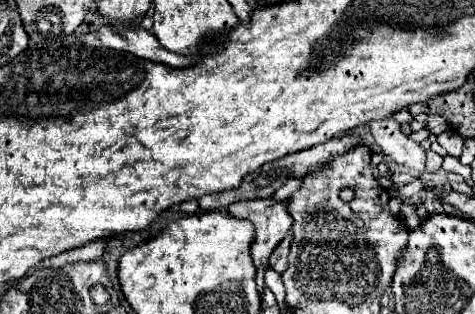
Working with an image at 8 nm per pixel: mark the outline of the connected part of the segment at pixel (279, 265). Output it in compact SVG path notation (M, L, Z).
M291 233L279 243L279 247L275 247L275 251L269 257L269 265L277 271L283 273L287 267L287 253L289 253L289 245L291 245Z

